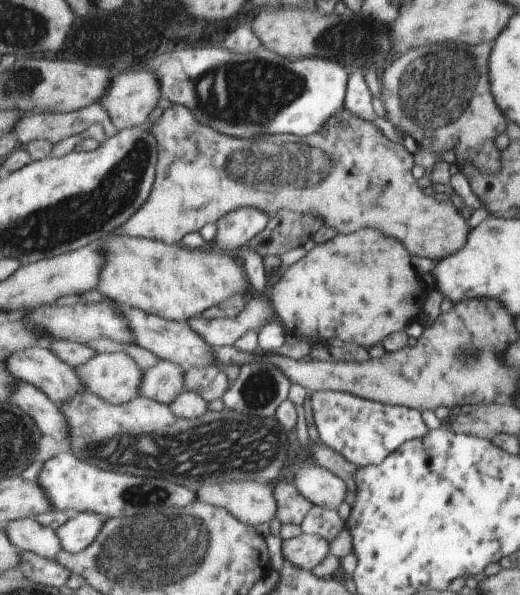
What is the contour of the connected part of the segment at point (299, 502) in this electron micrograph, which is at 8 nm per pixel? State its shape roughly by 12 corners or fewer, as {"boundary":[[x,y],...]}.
{"boundary":[[291,480],[273,483],[275,517],[300,525],[313,504]]}

